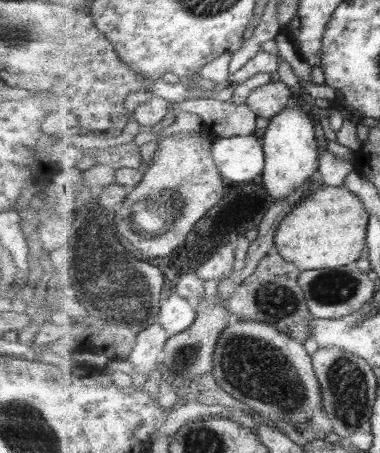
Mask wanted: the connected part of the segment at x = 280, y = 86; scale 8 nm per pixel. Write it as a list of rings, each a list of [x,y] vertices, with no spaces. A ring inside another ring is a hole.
[[[278,80],[255,90],[250,94],[246,103],[258,116],[270,120],[282,110],[285,110],[294,99],[290,87]]]

